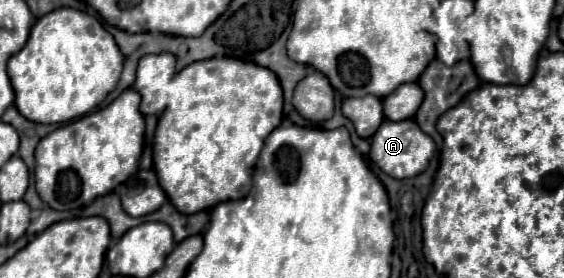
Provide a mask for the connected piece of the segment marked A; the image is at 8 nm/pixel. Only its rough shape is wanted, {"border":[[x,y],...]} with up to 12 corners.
{"border":[[385,119],[369,159],[395,179],[429,165],[435,143],[413,119]]}

